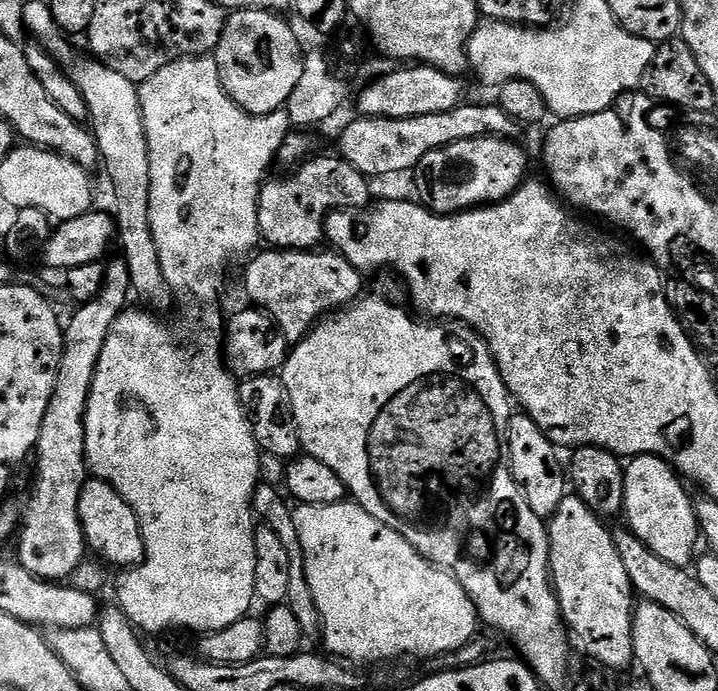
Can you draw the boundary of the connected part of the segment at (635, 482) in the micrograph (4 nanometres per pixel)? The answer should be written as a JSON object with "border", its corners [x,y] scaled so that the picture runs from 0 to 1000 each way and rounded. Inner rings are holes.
{"border":[[[882,660],[873,667],[869,679],[869,738],[868,745],[875,747],[873,763],[884,776],[916,808],[933,813],[933,819],[958,822],[971,809],[969,792],[976,792],[975,757],[969,748],[969,731],[965,719],[958,719],[954,696],[948,693],[940,677],[915,660]]]}

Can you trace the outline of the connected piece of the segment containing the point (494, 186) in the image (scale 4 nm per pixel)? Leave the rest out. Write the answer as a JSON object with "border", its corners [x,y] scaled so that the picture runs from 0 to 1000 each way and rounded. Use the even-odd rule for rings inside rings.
{"border":[[[678,197],[664,203],[645,203],[632,205],[620,214],[604,217],[588,229],[588,234],[577,245],[579,272],[585,276],[584,288],[591,300],[614,310],[634,310],[649,307],[681,295],[694,295],[696,291],[714,284],[731,265],[735,249],[735,226],[723,214],[723,207],[712,203],[699,203],[694,197]]]}

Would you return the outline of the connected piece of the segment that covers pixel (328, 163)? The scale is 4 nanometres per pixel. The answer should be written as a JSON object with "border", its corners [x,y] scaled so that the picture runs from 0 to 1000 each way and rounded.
{"border":[[[472,224],[443,226],[422,233],[403,253],[408,253],[403,260],[373,258],[362,268],[359,327],[369,355],[384,362],[444,360],[453,346],[451,321],[461,307],[472,301],[514,300],[519,288],[513,274],[514,256],[493,246],[493,240],[487,240],[487,234]]]}

